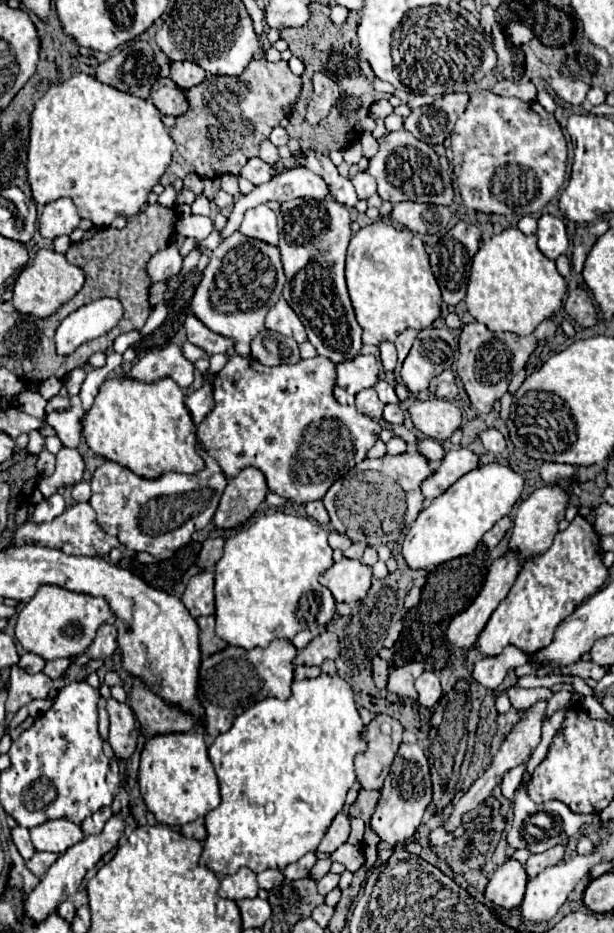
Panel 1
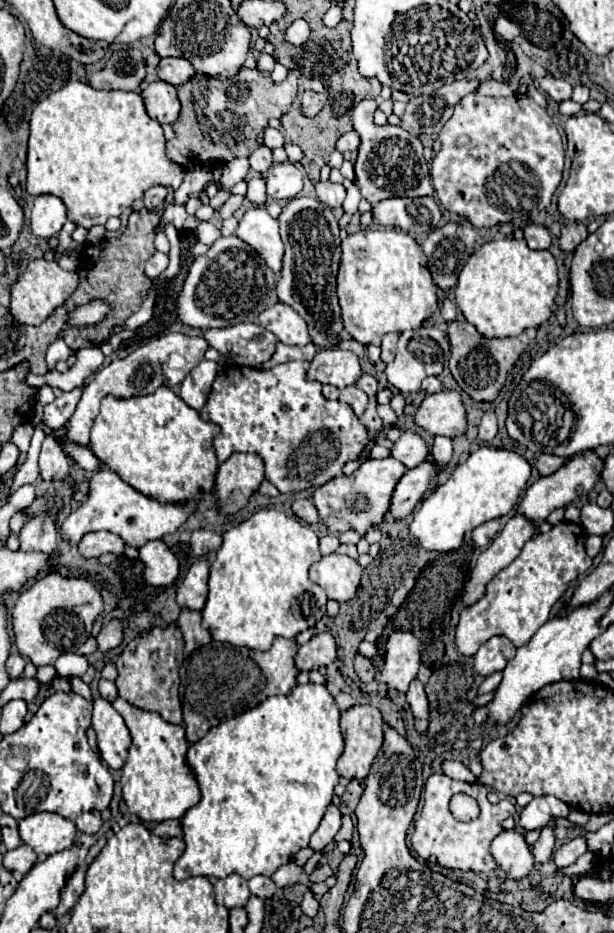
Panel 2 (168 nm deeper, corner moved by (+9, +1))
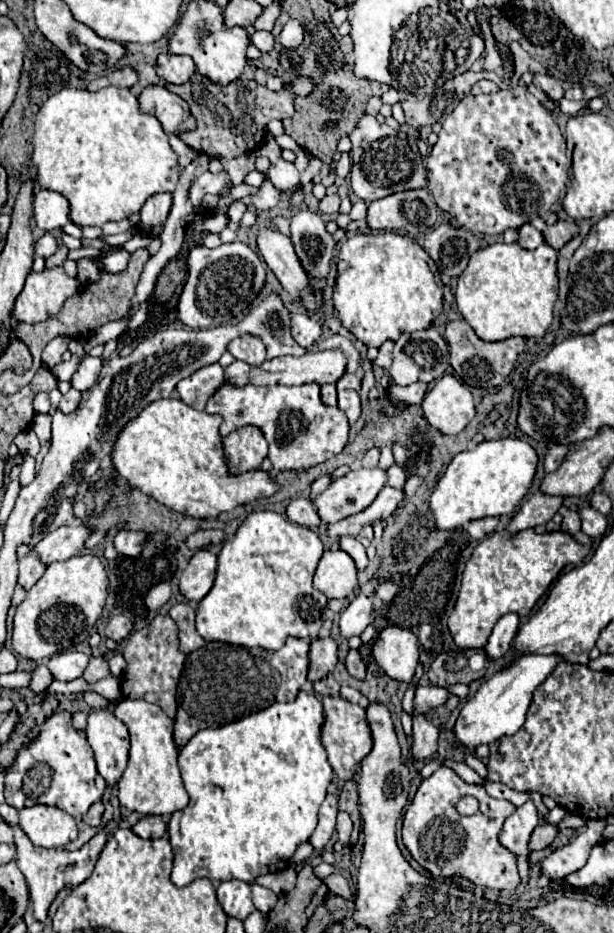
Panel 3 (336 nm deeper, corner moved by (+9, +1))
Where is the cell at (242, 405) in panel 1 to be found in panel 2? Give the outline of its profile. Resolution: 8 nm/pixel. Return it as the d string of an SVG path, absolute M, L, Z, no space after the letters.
M289 361L267 371L231 365L217 375L211 395L199 415L205 421L213 421L221 427L221 433L213 441L219 463L223 463L235 451L257 453L265 461L265 477L281 493L291 493L305 491L309 487L321 487L329 479L341 475L341 469L347 461L357 459L369 439L367 429L361 425L349 405L325 399L321 395L321 385L305 379L307 367L307 361Z

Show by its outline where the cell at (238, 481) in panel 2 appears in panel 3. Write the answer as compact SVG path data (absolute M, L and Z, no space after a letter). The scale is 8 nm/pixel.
M239 429L223 439L227 467L231 475L241 475L261 467L267 457L267 441L259 429Z

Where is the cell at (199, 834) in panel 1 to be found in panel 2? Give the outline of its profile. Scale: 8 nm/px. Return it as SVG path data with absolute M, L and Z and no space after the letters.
M161 821L161 823L157 823L151 829L151 833L155 833L157 837L163 837L163 839L167 839L167 837L181 837L183 835L179 821Z

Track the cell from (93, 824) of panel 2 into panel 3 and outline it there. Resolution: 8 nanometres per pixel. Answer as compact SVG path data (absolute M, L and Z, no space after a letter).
M95 803L89 807L89 811L83 815L83 821L89 827L99 827L101 825L101 815L103 815L103 803Z

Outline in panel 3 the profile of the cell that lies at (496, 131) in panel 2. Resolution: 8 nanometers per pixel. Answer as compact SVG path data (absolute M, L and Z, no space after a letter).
M525 85L479 97L467 93L443 121L439 139L427 157L427 189L435 203L451 213L461 227L483 235L499 235L507 229L519 229L533 217L541 217L559 199L567 181L566 141L553 115L527 91Z

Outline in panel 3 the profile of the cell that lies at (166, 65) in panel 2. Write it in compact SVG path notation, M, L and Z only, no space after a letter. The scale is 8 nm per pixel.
M167 53L167 55L159 55L157 59L157 75L167 83L175 83L175 85L187 83L193 73L195 73L195 63L187 55Z

